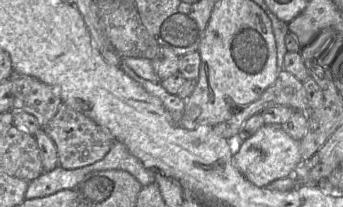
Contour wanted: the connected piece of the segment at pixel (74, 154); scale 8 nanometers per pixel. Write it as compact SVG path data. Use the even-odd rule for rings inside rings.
M65 103L43 128L55 143L59 165L65 169L81 168L101 160L115 141L103 127Z

